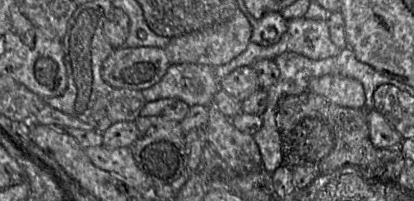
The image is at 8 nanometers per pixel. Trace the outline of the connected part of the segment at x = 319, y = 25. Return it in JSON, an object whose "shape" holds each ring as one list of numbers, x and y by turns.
{"shape":[[301,17,288,21,287,30,277,43,269,46,262,46,250,42,241,54,228,63,214,66,213,70,216,78,221,80,238,67,252,66,256,61,261,59,274,60,277,56,285,52,297,53,311,60,323,60,337,55,339,51,340,50,330,40,327,21,311,20]]}

